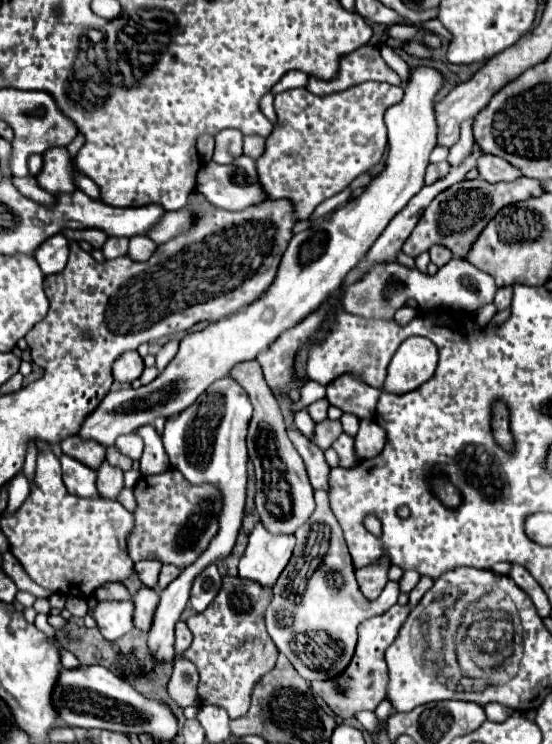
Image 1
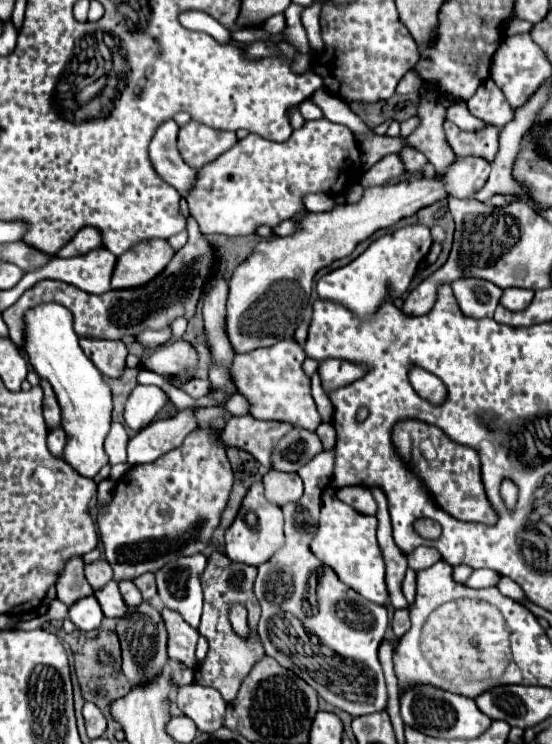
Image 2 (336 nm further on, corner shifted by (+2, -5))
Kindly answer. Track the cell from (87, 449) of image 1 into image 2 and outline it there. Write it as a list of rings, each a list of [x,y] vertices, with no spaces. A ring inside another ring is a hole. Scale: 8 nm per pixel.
[[[41,379],[41,387],[45,391],[45,397],[43,397],[43,415],[45,415],[45,423],[49,429],[55,429],[55,427],[61,427],[61,407],[57,403],[57,397],[49,385],[49,381]]]

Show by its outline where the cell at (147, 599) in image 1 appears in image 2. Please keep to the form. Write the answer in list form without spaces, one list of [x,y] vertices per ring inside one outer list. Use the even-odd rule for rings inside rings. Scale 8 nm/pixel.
[[[109,581],[101,591],[95,591],[95,597],[105,613],[105,617],[115,617],[115,619],[121,619],[127,615],[129,607],[127,603],[123,601],[121,593],[119,593],[119,587],[115,581]]]

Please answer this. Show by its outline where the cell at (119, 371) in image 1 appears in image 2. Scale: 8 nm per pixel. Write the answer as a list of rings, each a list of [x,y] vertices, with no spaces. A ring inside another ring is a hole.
[[[81,339],[85,355],[105,377],[121,377],[127,369],[127,347],[123,341],[87,341]]]

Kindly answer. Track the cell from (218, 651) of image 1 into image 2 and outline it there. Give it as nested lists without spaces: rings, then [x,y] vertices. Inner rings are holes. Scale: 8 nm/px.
[[[215,551],[209,557],[207,569],[203,573],[203,615],[201,615],[201,623],[199,623],[199,635],[207,639],[209,643],[209,651],[205,661],[199,665],[199,677],[203,685],[217,689],[223,699],[227,703],[231,703],[235,699],[235,695],[239,693],[239,687],[243,683],[243,679],[247,677],[247,673],[251,671],[251,667],[265,655],[265,649],[261,645],[259,633],[257,633],[257,625],[259,625],[259,601],[255,601],[253,595],[253,581],[257,577],[257,567],[251,565],[243,565],[243,563],[235,563],[231,561],[227,555]],[[241,603],[247,609],[247,623],[249,623],[249,635],[247,637],[239,637],[233,631],[233,625],[229,621],[229,609],[231,605]]]

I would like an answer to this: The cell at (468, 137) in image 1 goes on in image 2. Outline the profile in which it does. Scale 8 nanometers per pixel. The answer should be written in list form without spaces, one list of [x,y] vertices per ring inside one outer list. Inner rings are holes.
[[[487,79],[481,85],[481,91],[467,101],[467,107],[472,115],[497,127],[503,127],[513,119],[513,107],[507,105],[501,89],[491,79]]]

